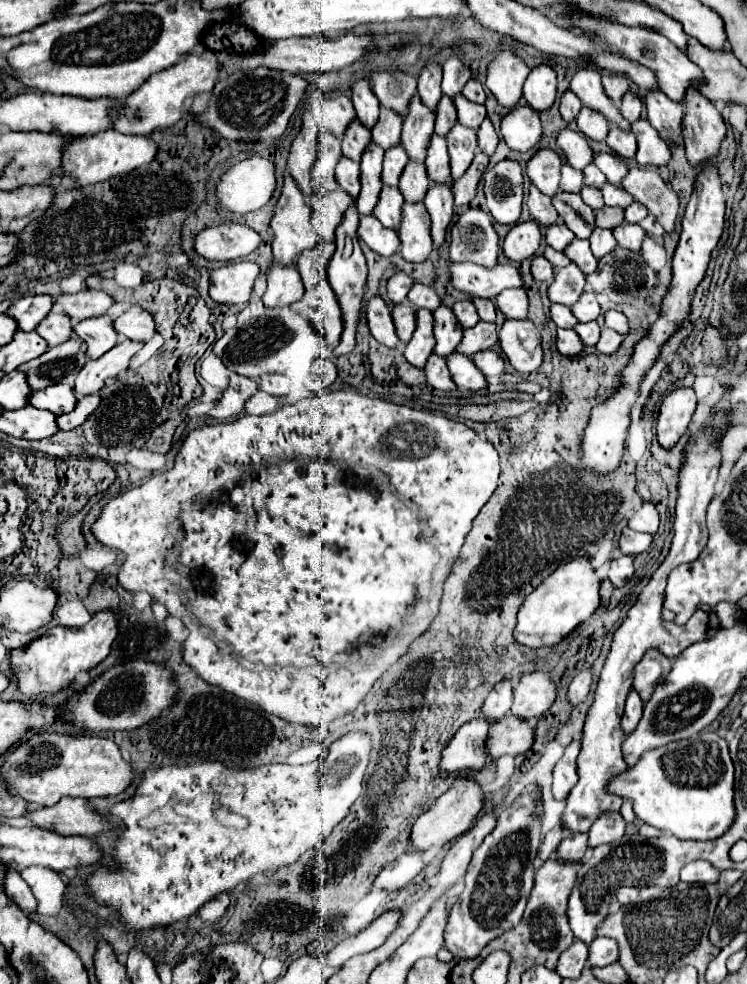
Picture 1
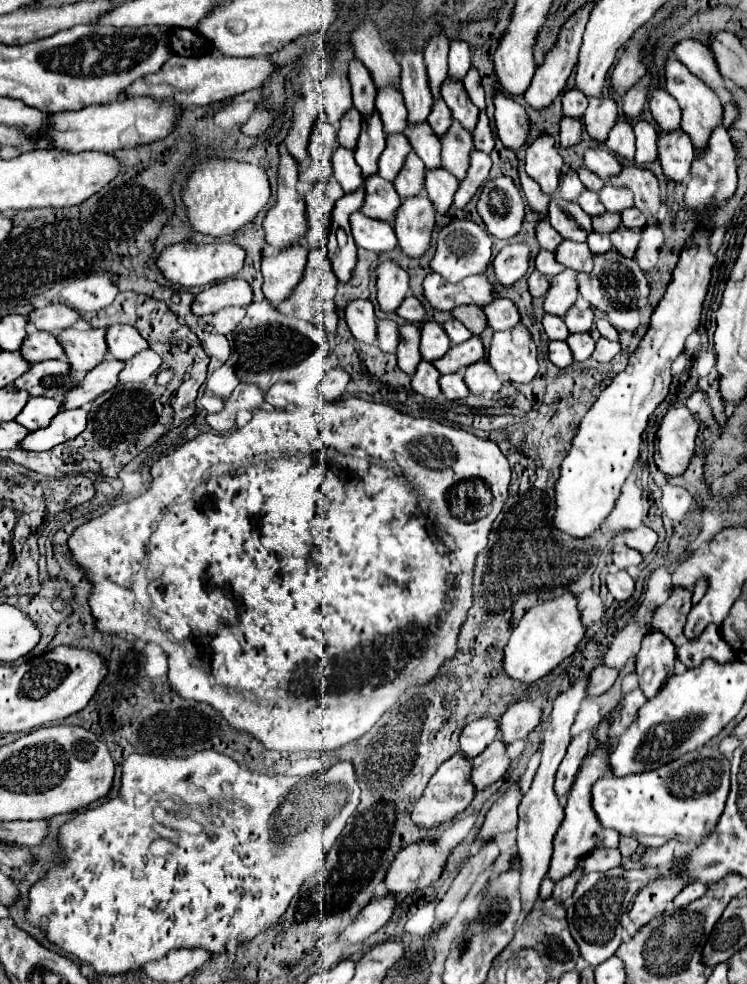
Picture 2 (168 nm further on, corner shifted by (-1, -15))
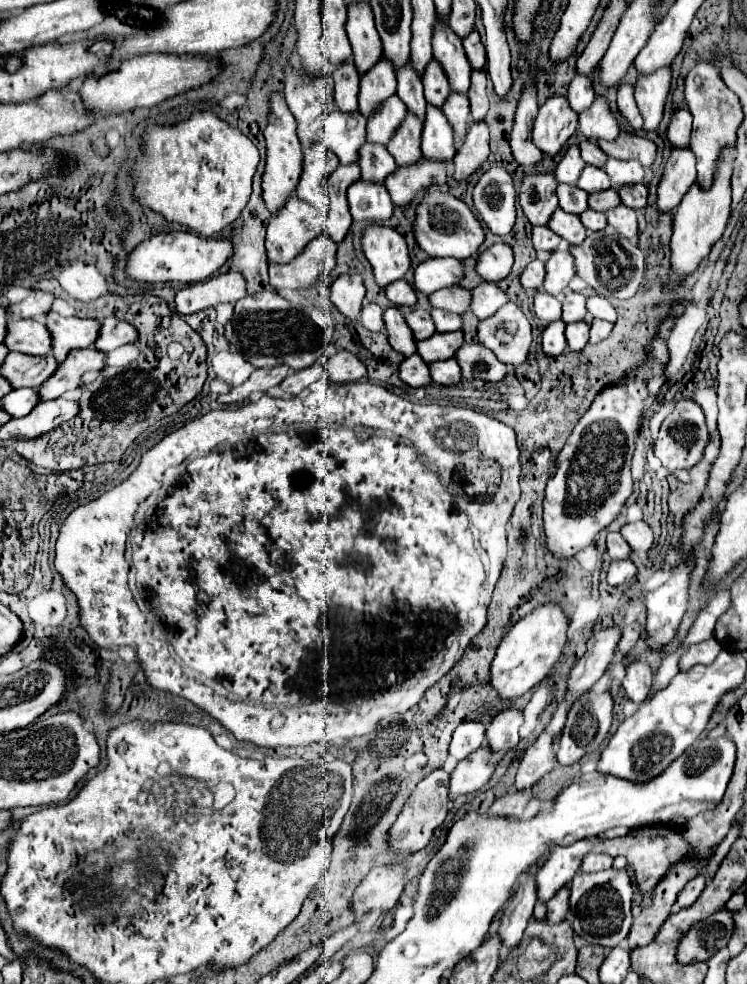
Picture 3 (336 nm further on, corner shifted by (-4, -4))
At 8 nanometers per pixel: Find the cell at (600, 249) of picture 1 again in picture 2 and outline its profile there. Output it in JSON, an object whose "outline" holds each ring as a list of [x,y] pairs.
{"outline":[[[589,232],[587,236],[587,244],[591,248],[591,252],[607,252],[611,248],[611,242],[609,242],[609,236],[607,234],[601,234],[601,232]]]}

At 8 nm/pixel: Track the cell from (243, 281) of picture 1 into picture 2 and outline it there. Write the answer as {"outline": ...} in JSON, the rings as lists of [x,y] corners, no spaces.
{"outline":[[[227,278],[225,282],[217,282],[211,288],[201,290],[191,304],[191,312],[195,316],[209,316],[225,306],[247,306],[251,304],[251,296],[253,294],[245,280]]]}

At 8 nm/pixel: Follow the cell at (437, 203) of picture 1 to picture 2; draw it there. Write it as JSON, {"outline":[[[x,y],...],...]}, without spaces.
{"outline":[[[435,168],[425,172],[425,190],[429,200],[433,200],[439,214],[447,214],[453,204],[453,194],[457,192],[459,180],[445,168]]]}

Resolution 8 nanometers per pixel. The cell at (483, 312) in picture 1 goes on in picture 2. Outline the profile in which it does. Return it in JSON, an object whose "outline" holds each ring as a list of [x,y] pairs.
{"outline":[[[467,304],[467,306],[457,306],[451,310],[451,316],[455,320],[459,320],[465,328],[469,328],[475,336],[483,332],[483,328],[487,326],[487,320],[485,320],[485,314],[479,306],[475,304]]]}

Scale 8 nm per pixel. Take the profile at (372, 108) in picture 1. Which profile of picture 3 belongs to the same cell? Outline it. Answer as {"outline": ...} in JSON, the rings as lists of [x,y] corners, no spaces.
{"outline":[[[368,3],[348,7],[346,33],[354,51],[354,65],[360,75],[364,75],[376,61],[380,61],[382,45],[374,27],[374,15]]]}

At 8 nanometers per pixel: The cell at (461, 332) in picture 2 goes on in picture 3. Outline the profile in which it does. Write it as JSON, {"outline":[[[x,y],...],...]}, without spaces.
{"outline":[[[432,309],[432,319],[436,323],[438,333],[448,333],[448,331],[460,331],[462,329],[462,317],[448,313],[444,309]]]}

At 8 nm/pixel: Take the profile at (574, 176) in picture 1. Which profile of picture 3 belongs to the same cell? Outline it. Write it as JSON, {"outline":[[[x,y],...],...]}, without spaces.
{"outline":[[[572,145],[564,153],[562,161],[556,167],[556,181],[558,183],[566,183],[566,185],[576,185],[582,169],[584,169],[584,161],[580,157],[580,147]]]}

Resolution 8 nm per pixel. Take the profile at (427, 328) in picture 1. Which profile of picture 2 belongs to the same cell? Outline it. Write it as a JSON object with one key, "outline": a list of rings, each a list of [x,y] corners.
{"outline":[[[403,324],[399,328],[401,338],[399,338],[399,346],[397,346],[397,366],[413,376],[413,372],[417,370],[417,364],[421,362],[421,354],[417,348],[417,332],[421,332],[415,324]]]}

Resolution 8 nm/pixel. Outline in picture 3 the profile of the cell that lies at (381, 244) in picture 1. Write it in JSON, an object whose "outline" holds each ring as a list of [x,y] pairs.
{"outline":[[[356,181],[348,189],[348,203],[354,221],[386,223],[392,217],[394,205],[384,185],[374,185],[366,181]]]}

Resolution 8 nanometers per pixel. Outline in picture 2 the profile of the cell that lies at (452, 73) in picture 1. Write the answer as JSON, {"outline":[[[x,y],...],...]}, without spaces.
{"outline":[[[451,40],[449,48],[449,76],[461,80],[465,72],[471,68],[471,52],[465,40]]]}

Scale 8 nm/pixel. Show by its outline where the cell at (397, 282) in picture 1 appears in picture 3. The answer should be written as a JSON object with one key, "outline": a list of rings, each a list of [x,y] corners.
{"outline":[[[372,225],[364,229],[362,251],[374,269],[376,283],[386,289],[388,283],[404,279],[410,269],[408,245],[404,237],[386,225]]]}

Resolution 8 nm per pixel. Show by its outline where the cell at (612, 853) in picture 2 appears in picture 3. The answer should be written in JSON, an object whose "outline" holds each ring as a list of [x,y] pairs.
{"outline":[[[588,853],[582,861],[582,871],[584,873],[598,873],[598,871],[604,871],[604,869],[610,869],[612,867],[612,857],[604,855],[604,853]]]}

